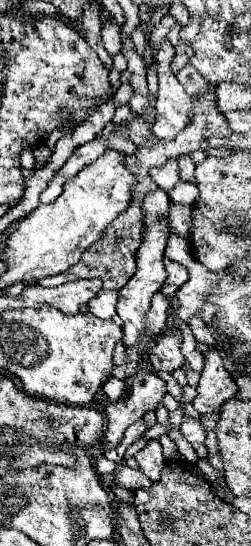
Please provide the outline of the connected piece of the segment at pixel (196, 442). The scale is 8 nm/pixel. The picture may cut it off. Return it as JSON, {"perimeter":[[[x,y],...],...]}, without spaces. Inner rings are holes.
{"perimeter":[[[183,416],[183,422],[181,422],[181,432],[185,436],[185,440],[195,448],[197,456],[199,458],[207,458],[207,446],[205,446],[205,430],[201,428],[201,424],[195,420],[195,418],[189,418],[189,416]]]}

